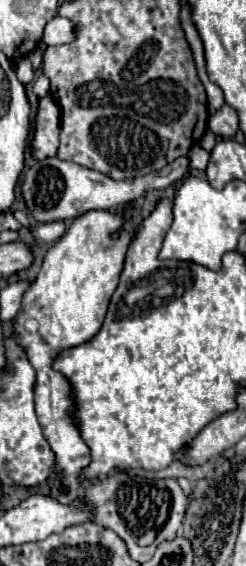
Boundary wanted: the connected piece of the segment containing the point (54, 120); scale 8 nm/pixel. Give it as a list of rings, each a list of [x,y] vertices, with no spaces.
[[[52,95],[40,99],[36,115],[36,131],[32,141],[32,157],[44,161],[46,157],[56,157],[60,145],[60,109]]]

